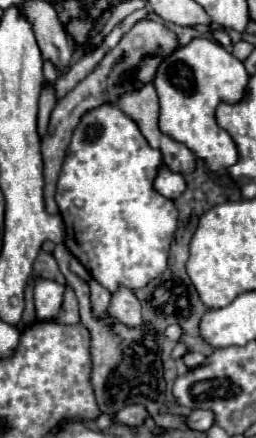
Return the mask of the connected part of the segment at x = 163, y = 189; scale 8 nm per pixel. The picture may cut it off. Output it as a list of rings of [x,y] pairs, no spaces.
[[[165,165],[159,169],[157,177],[155,177],[155,183],[153,183],[155,191],[161,193],[163,197],[167,199],[175,199],[179,197],[183,191],[185,191],[185,181],[183,181],[183,175],[179,173],[173,173],[169,171]]]

